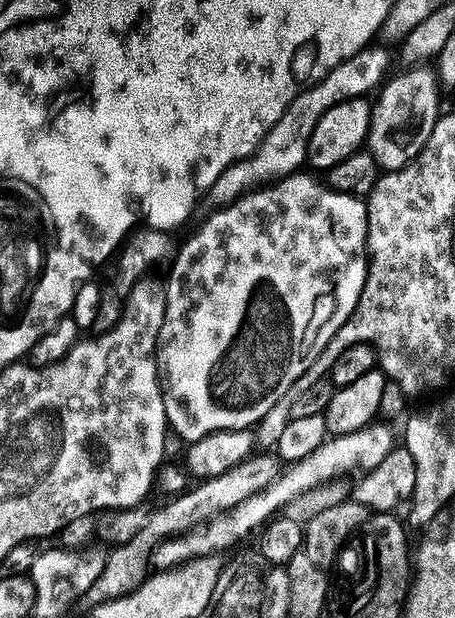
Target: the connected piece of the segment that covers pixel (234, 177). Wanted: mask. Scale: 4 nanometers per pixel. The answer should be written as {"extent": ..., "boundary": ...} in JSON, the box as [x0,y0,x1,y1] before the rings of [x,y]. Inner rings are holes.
{"extent":[208,45,389,205],"boundary":[[[373,45],[355,53],[355,57],[351,57],[335,69],[331,69],[331,73],[327,73],[327,77],[298,91],[291,101],[288,111],[283,113],[283,117],[279,117],[279,121],[275,121],[273,128],[262,137],[253,151],[245,159],[238,159],[237,162],[232,163],[209,186],[208,198],[213,198],[217,205],[228,205],[262,185],[268,185],[284,176],[294,174],[300,168],[297,166],[306,162],[305,140],[308,139],[309,131],[315,125],[315,121],[319,121],[319,117],[323,117],[323,113],[327,109],[331,109],[344,99],[368,96],[370,94],[368,91],[372,92],[382,82],[381,77],[389,65],[389,55],[383,51],[385,49],[382,46],[376,46]]]}

